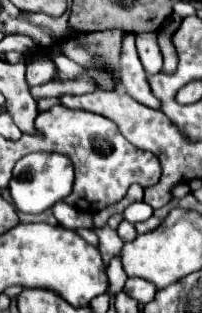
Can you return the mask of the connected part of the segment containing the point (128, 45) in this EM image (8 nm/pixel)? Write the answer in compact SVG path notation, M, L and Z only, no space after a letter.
M133 34L123 36L119 64L121 64L121 86L123 86L123 90L127 94L131 94L137 102L147 104L149 108L159 108L159 100L153 96L153 92L147 84L147 78L145 78L145 70L139 62Z

